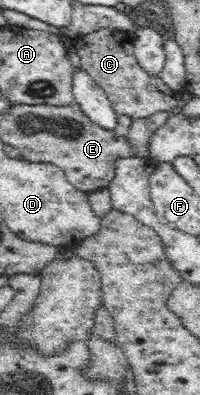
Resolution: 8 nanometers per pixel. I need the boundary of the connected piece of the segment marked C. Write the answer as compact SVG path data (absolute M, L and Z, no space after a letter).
M102 29L92 35L74 38L73 42L84 43L75 45L80 49L83 69L100 87L104 87L107 98L112 101L111 106L119 115L130 116L136 120L159 112L168 113L178 104L180 94L176 90L171 90L160 76L146 72L145 68L140 69L135 53L132 53L134 39L135 31Z

